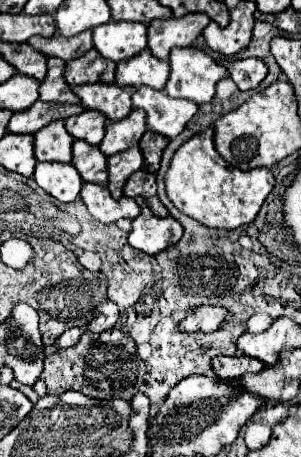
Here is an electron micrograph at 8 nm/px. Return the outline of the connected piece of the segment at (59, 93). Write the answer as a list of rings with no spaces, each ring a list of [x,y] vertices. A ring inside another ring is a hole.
[[[47,58],[47,76],[41,82],[39,94],[43,102],[57,102],[57,104],[79,104],[79,98],[71,92],[69,84],[63,78],[65,62],[59,58]]]

